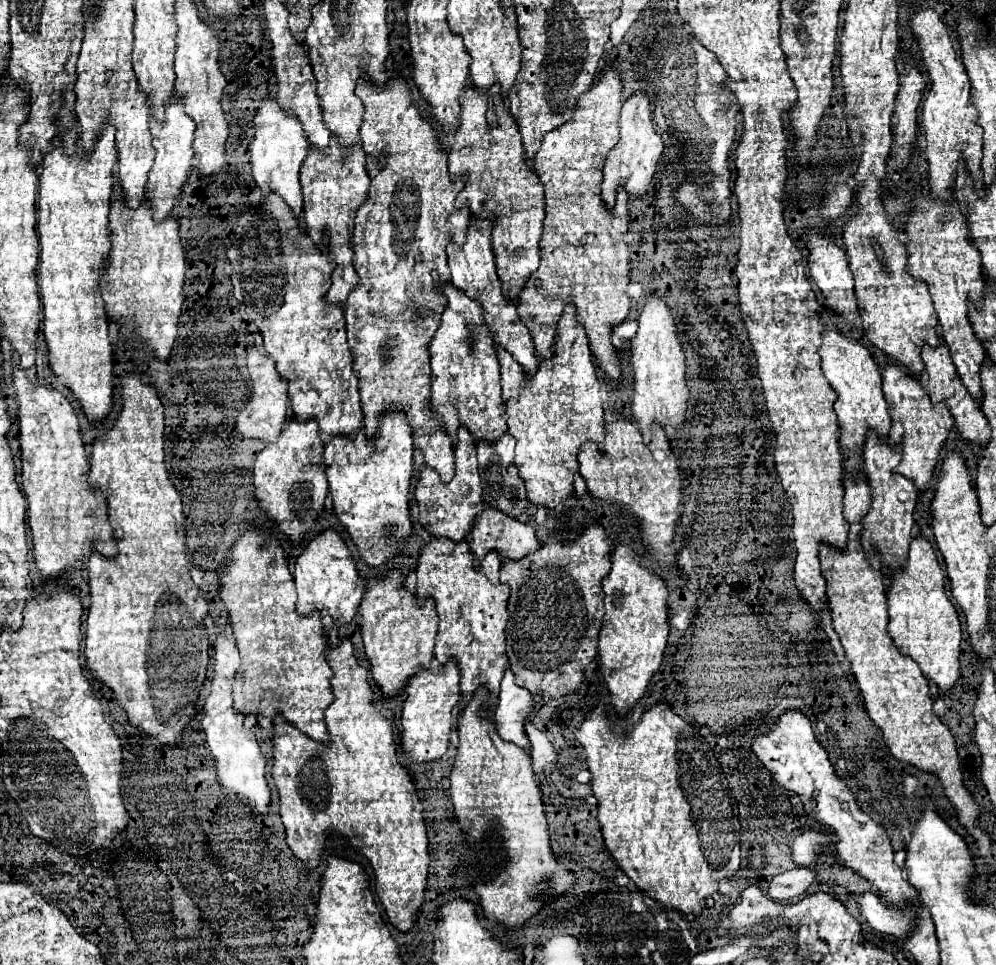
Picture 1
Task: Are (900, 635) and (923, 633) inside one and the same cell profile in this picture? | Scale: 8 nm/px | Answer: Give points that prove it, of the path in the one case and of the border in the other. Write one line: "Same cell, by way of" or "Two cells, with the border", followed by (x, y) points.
Same cell, by way of (912, 635)

